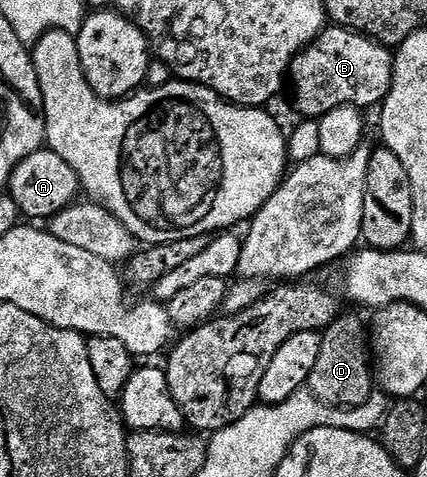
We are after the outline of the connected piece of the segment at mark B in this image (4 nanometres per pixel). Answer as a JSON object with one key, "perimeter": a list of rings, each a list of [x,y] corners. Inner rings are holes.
{"perimeter":[[[328,26],[290,63],[288,84],[294,87],[294,106],[305,119],[321,117],[341,105],[353,104],[368,110],[387,96],[393,80],[394,54],[391,49],[348,28]]]}

